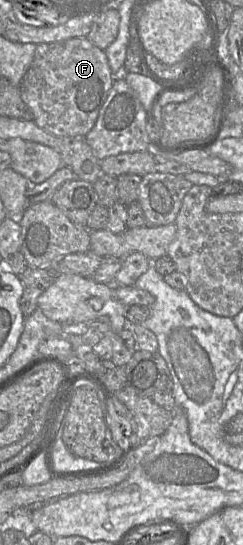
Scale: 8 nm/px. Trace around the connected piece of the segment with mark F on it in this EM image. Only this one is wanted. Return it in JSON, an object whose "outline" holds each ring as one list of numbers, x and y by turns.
{"outline":[[76,37,38,44,19,91,38,127,59,137,85,137,94,127,114,79,105,51,86,37]]}

